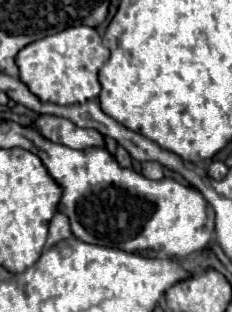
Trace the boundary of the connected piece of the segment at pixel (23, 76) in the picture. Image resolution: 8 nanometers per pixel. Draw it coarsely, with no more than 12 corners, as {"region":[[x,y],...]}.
{"region":[[90,26],[22,48],[20,80],[42,102],[100,94],[110,50]]}

